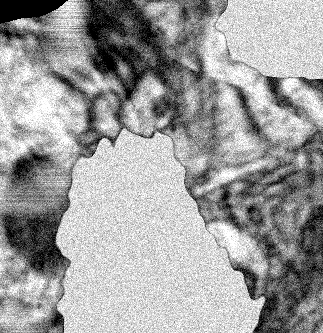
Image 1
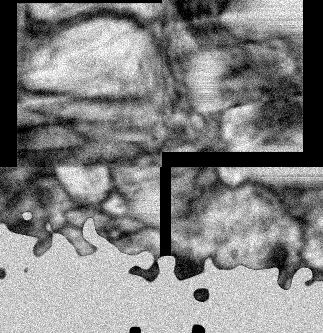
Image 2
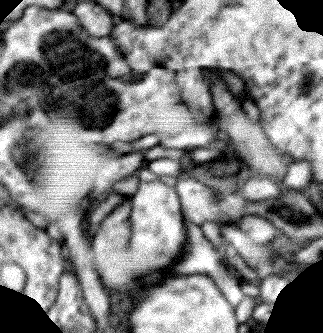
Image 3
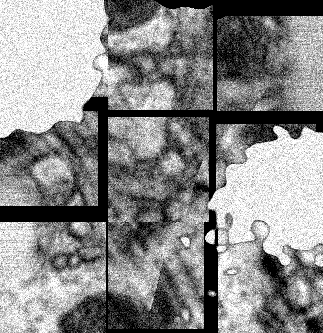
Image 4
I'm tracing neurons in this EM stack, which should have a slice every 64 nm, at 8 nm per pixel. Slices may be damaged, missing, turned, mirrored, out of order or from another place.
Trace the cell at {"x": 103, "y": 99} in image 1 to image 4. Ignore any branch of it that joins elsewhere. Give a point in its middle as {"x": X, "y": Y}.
{"x": 63, "y": 243}

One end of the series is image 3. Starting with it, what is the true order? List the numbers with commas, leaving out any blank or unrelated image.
3, 4, 2, 1

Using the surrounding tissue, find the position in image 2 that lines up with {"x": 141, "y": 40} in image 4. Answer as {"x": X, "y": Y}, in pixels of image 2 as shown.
{"x": 154, "y": 8}

